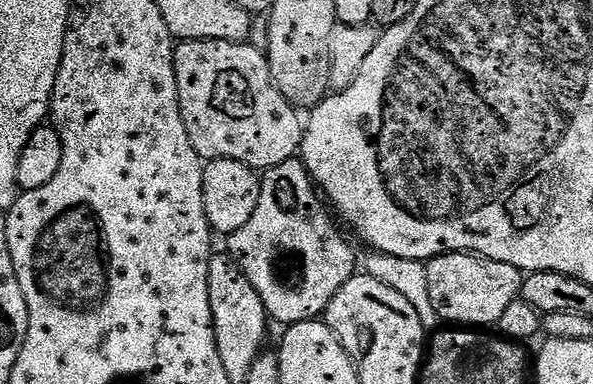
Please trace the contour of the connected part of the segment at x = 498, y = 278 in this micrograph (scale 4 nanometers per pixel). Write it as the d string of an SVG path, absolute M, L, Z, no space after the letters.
M447 252L426 261L426 266L433 310L437 310L440 321L448 320L451 326L498 325L509 302L520 299L523 290L525 276L518 268L469 252Z

